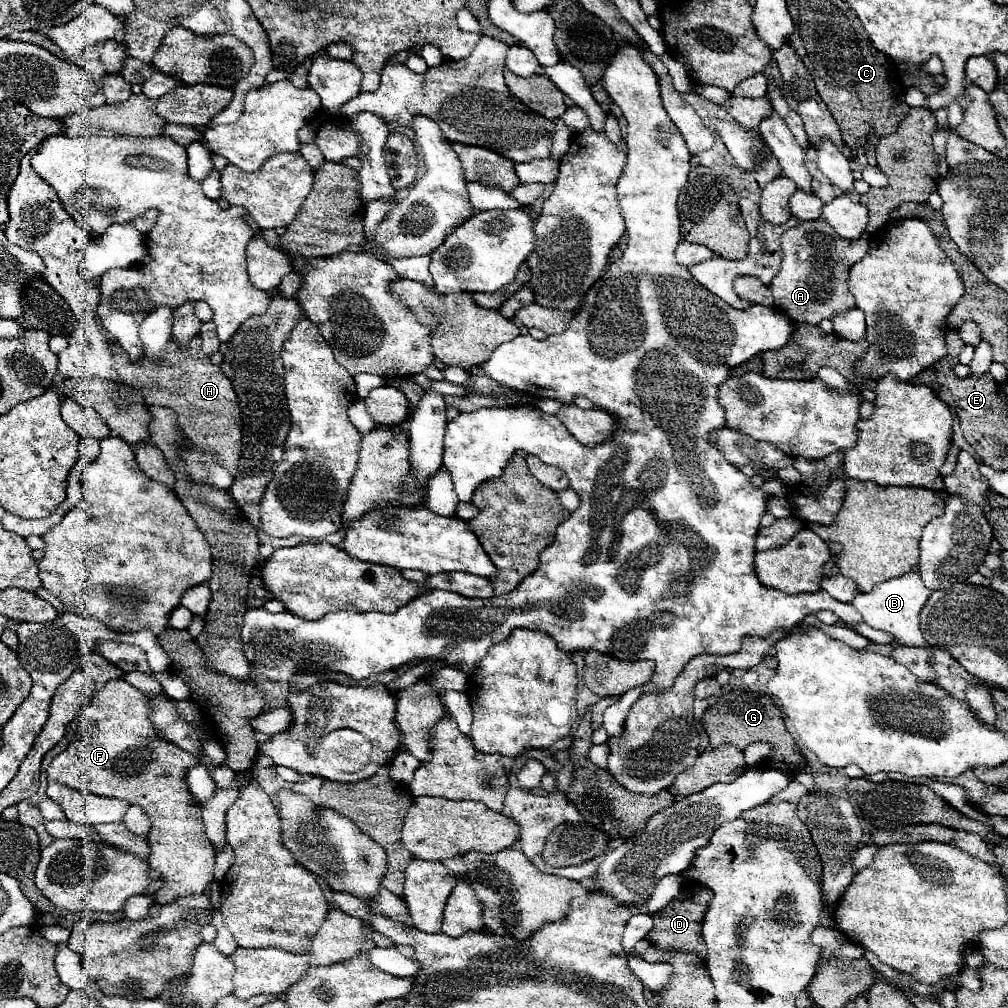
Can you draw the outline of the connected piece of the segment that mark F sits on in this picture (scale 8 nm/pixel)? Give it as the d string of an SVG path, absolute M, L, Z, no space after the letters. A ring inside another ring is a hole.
M123 679L107 681L95 691L91 703L79 711L79 721L89 725L85 735L59 753L47 767L47 779L99 797L125 799L139 805L151 819L149 867L161 877L155 903L171 903L177 897L203 893L214 881L215 853L205 841L201 809L191 805L191 793L183 781L185 771L197 765L197 757L163 741L151 721L145 695Z

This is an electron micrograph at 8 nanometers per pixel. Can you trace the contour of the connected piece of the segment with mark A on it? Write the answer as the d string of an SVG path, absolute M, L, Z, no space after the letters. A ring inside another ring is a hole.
M821 219L801 221L801 225L787 229L781 235L781 249L781 271L771 281L775 309L785 313L793 323L819 325L823 319L833 319L837 313L855 307L855 299L847 287L847 277L851 265L865 257L869 249L869 233L863 233L855 241L847 241Z

